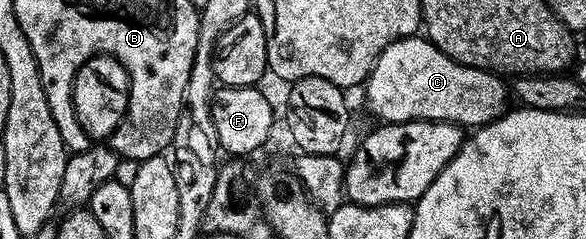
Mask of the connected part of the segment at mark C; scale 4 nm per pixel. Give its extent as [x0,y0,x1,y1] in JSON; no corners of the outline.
[364,35,508,127]

